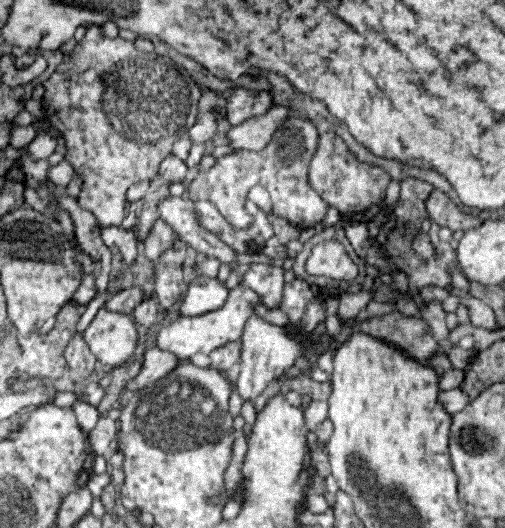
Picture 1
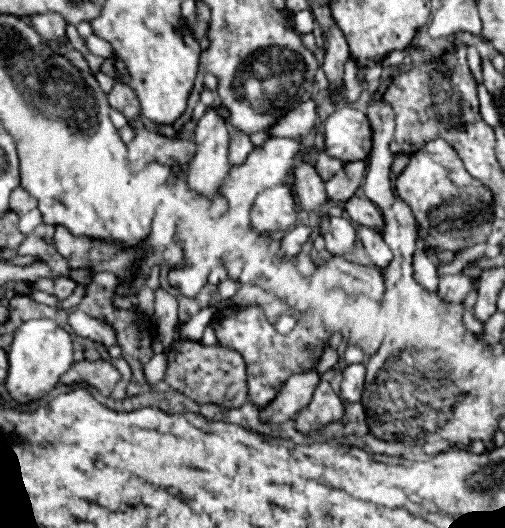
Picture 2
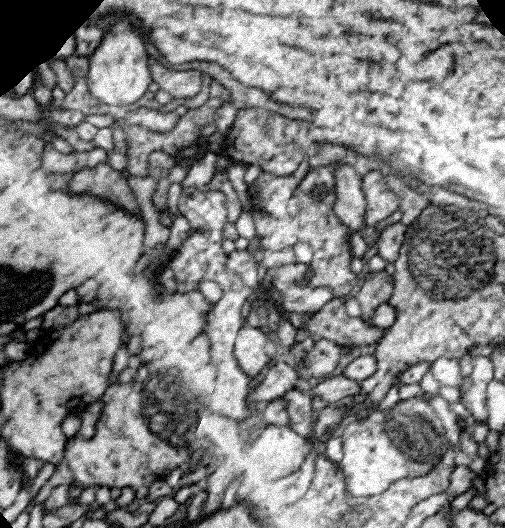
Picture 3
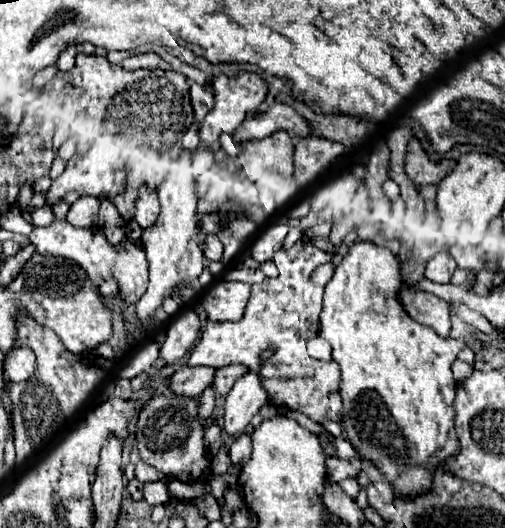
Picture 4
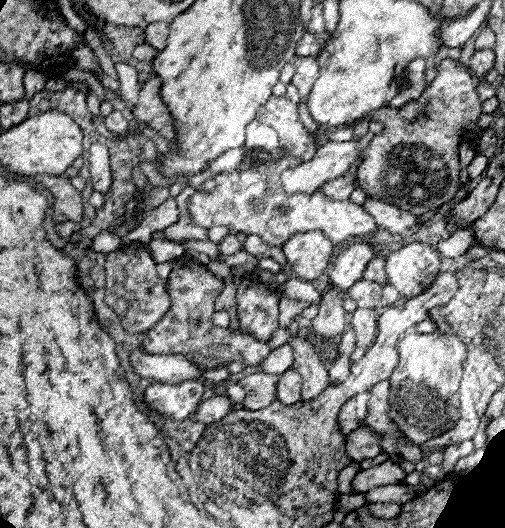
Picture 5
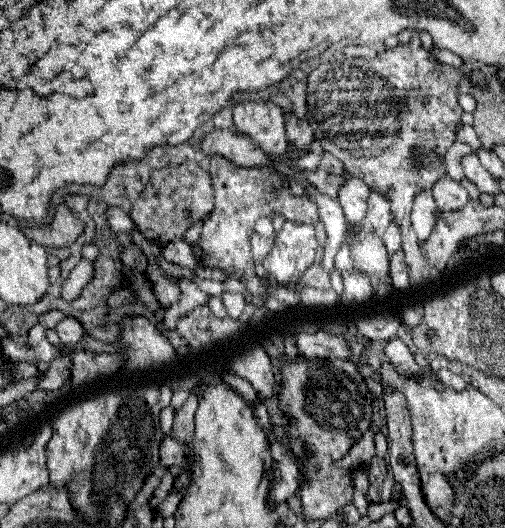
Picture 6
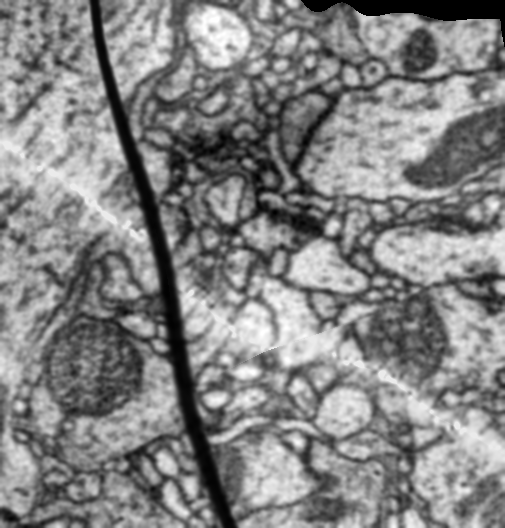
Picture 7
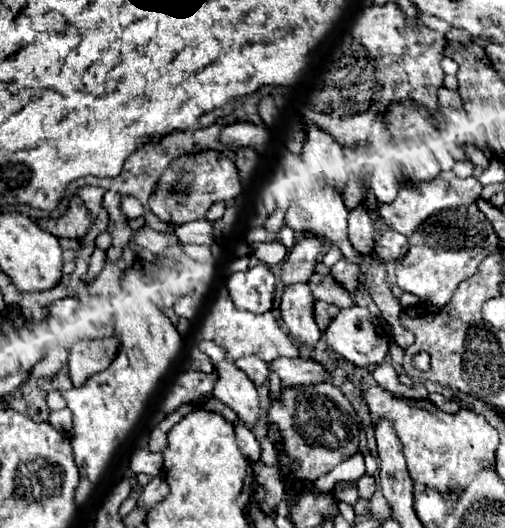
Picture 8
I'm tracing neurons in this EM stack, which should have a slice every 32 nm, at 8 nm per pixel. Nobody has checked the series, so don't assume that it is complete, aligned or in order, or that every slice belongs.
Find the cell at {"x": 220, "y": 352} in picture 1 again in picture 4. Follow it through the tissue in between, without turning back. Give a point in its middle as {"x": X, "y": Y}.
{"x": 224, "y": 377}

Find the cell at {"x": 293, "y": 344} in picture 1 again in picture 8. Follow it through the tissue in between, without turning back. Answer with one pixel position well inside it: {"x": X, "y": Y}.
{"x": 234, "y": 388}

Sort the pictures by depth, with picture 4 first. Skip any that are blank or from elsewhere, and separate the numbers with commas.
4, 8, 6, 5, 2, 3, 7, 1

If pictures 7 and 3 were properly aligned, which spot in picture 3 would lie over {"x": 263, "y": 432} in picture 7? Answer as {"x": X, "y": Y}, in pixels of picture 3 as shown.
{"x": 352, "y": 422}

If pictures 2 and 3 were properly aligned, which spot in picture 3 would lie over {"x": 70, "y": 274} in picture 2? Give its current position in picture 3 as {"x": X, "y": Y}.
{"x": 102, "y": 152}

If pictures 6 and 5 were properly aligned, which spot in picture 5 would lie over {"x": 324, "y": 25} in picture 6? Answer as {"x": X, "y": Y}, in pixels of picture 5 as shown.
{"x": 175, "y": 513}

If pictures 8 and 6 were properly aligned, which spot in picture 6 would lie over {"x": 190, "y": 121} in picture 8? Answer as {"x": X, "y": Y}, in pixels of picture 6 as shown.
{"x": 170, "y": 131}

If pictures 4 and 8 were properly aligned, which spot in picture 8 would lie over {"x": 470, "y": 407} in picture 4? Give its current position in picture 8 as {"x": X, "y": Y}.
{"x": 58, "y": 457}

